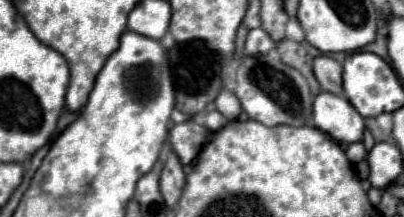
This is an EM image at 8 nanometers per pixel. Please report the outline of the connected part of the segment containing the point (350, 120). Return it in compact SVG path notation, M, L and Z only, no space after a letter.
M320 92L312 104L314 126L338 142L360 142L364 132L362 116L350 106L344 94Z

